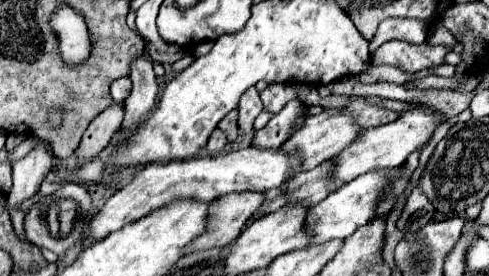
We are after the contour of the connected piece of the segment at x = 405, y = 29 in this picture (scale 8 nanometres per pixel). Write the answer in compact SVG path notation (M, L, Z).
M391 17L381 21L375 37L371 39L371 51L375 51L379 45L391 41L391 39L416 39L416 44L426 41L427 27L429 23L423 19L401 19Z

